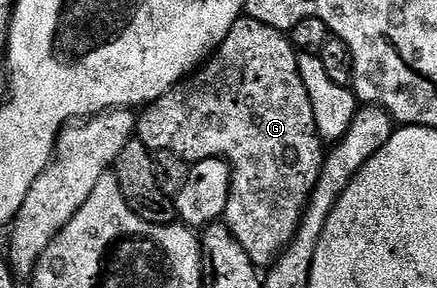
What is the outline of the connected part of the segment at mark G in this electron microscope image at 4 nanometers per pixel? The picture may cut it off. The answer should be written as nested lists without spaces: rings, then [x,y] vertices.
[[[247,16],[232,25],[226,40],[199,69],[139,111],[135,137],[150,151],[174,152],[189,164],[222,158],[232,167],[230,200],[222,222],[258,268],[271,266],[296,235],[326,157],[326,143],[314,124],[314,107],[298,72],[298,51],[291,37]]]

